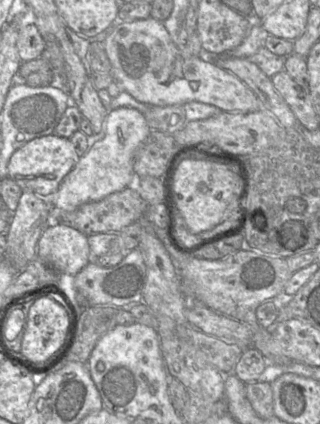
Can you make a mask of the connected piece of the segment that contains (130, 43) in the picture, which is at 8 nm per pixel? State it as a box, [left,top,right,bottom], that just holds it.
[103,16,263,113]

